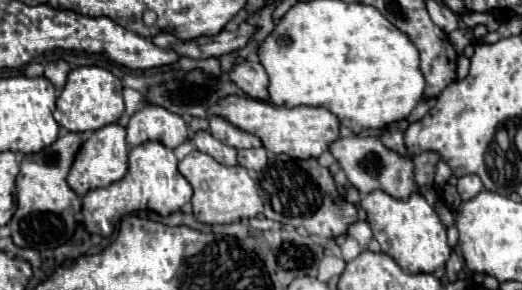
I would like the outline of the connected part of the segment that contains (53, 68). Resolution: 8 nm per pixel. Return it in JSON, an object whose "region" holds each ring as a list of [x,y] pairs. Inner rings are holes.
{"region":[[[55,61],[55,63],[47,63],[45,67],[45,77],[57,87],[57,89],[63,89],[65,81],[67,81],[67,75],[69,75],[69,65],[65,61]]]}

